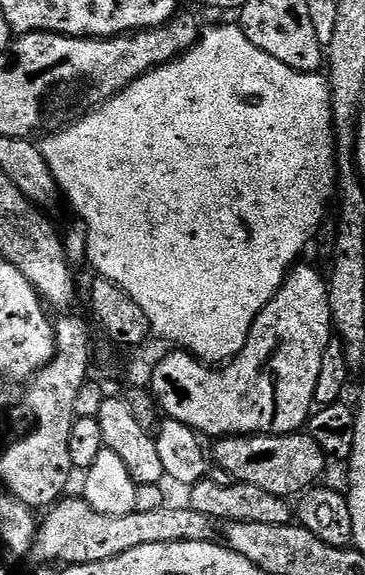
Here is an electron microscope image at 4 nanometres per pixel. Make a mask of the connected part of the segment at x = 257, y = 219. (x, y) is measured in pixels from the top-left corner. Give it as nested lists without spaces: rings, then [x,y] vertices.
[[[236,23],[225,24],[222,28],[213,28],[206,36],[204,33],[185,55],[161,65],[160,68],[154,68],[152,72],[148,72],[145,76],[140,76],[135,82],[128,84],[118,96],[113,96],[100,108],[90,112],[87,116],[81,117],[81,119],[70,124],[68,128],[46,135],[42,140],[45,141],[40,141],[39,147],[47,166],[51,170],[51,174],[55,178],[57,188],[69,195],[70,206],[77,211],[78,218],[82,220],[80,223],[83,225],[85,233],[85,254],[88,263],[93,263],[93,268],[97,271],[96,275],[102,280],[110,280],[112,284],[122,288],[135,301],[139,306],[139,310],[143,310],[143,314],[149,319],[149,326],[154,337],[158,336],[159,339],[166,340],[169,346],[176,346],[202,362],[213,362],[209,360],[228,362],[243,350],[243,346],[249,337],[249,327],[253,325],[255,318],[263,310],[263,306],[267,306],[267,302],[271,302],[271,298],[275,298],[278,290],[285,285],[285,277],[288,276],[289,269],[302,259],[305,248],[316,237],[313,235],[316,234],[317,227],[320,226],[321,219],[325,216],[325,203],[328,202],[329,195],[334,195],[335,192],[335,141],[329,110],[329,86],[326,77],[311,72],[296,72],[287,66],[283,66],[283,62],[271,58],[271,54],[263,54],[263,50],[256,48],[245,37],[243,30]]]

